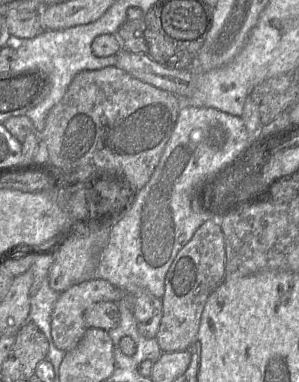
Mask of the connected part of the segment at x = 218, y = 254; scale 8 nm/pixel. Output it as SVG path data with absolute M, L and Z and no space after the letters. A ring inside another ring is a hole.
M218 220L205 221L178 252L165 277L162 318L155 339L162 352L189 350L196 340L202 312L210 294L224 281L225 243Z

